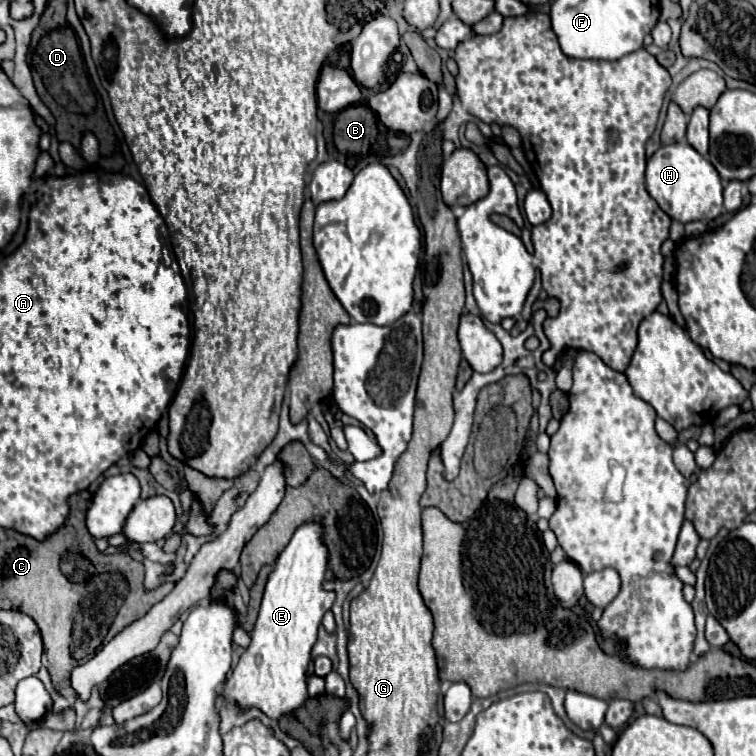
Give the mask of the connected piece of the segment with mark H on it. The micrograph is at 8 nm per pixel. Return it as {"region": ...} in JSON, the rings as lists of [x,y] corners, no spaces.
{"region":[[[689,143],[661,145],[647,161],[645,185],[657,205],[681,223],[687,221],[711,221],[723,209],[723,185],[715,167],[701,157]]]}

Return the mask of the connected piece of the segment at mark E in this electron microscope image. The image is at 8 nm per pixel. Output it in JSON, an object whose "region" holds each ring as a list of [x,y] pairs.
{"region":[[[301,525],[269,575],[257,625],[251,631],[251,645],[245,649],[223,685],[221,697],[227,703],[235,703],[241,711],[255,707],[275,721],[293,713],[305,703],[305,673],[311,661],[311,649],[317,641],[321,619],[335,601],[335,593],[323,591],[325,571],[327,549],[321,541],[321,525]]]}

